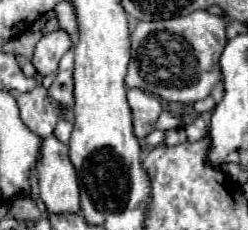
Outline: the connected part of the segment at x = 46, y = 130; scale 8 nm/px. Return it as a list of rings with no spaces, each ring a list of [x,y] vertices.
[[[39,85],[31,93],[19,95],[17,105],[19,105],[21,119],[27,125],[27,129],[37,133],[41,139],[53,135],[53,129],[59,121],[59,115],[55,111],[55,107],[51,105],[45,87]]]

